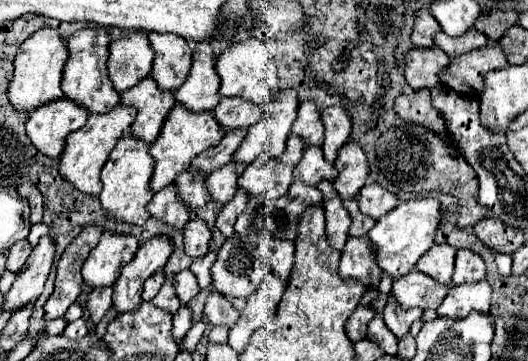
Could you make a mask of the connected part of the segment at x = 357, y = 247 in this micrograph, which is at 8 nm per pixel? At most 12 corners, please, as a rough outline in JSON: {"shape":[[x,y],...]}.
{"shape":[[348,238],[338,268],[378,288],[382,272],[368,238]]}

